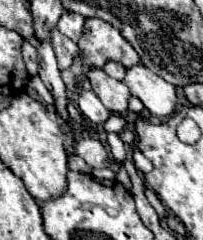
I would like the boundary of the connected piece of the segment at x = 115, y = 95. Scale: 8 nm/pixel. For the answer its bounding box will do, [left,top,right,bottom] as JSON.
[91,69,131,115]

